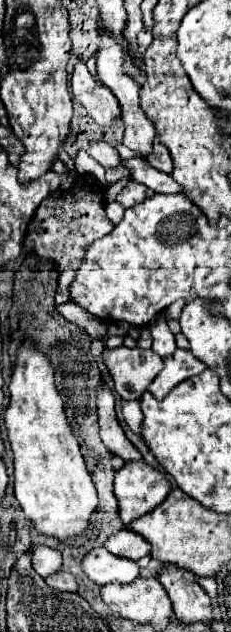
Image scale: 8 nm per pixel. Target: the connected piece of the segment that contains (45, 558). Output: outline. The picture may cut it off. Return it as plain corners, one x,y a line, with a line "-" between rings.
33,546
31,554
33,554
33,568
43,578
49,578
61,570
61,554
57,550
47,546

